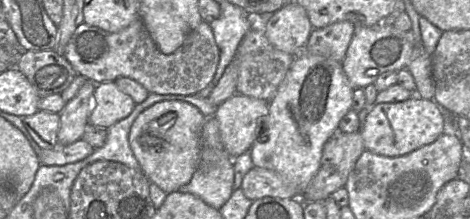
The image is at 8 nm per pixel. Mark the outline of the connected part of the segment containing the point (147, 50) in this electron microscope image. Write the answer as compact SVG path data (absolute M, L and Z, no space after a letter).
M140 17L118 32L107 32L82 23L64 49L63 56L77 74L95 84L126 77L141 84L149 93L192 96L213 80L219 63L219 48L210 24L202 21L172 54L163 54L151 38Z

